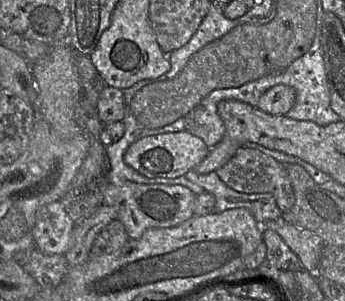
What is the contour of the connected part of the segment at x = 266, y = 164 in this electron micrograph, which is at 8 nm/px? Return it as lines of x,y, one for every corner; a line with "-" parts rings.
240,147
234,156
216,171
218,177
231,189
245,194
272,194
282,213
290,211
295,204
295,194
286,167
257,149

